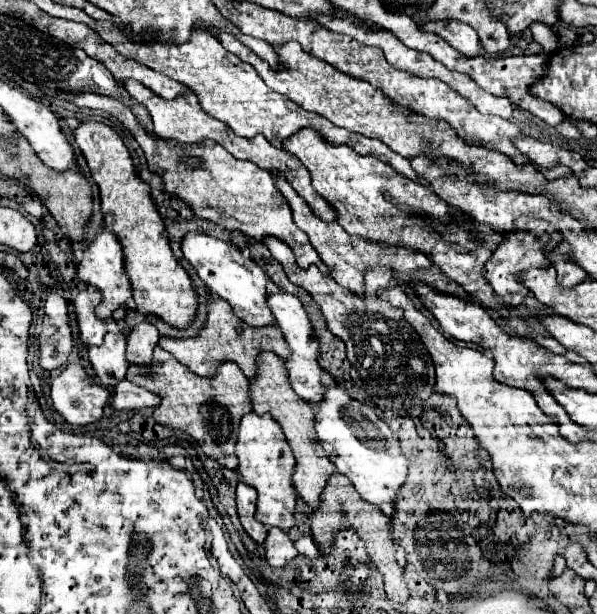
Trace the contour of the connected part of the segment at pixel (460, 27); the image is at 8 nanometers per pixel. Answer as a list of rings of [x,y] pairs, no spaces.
[[[460,21],[454,23],[426,23],[422,25],[424,31],[442,35],[442,39],[446,39],[454,49],[458,49],[462,55],[480,55],[482,53],[482,45],[480,39],[476,35],[476,31]]]

